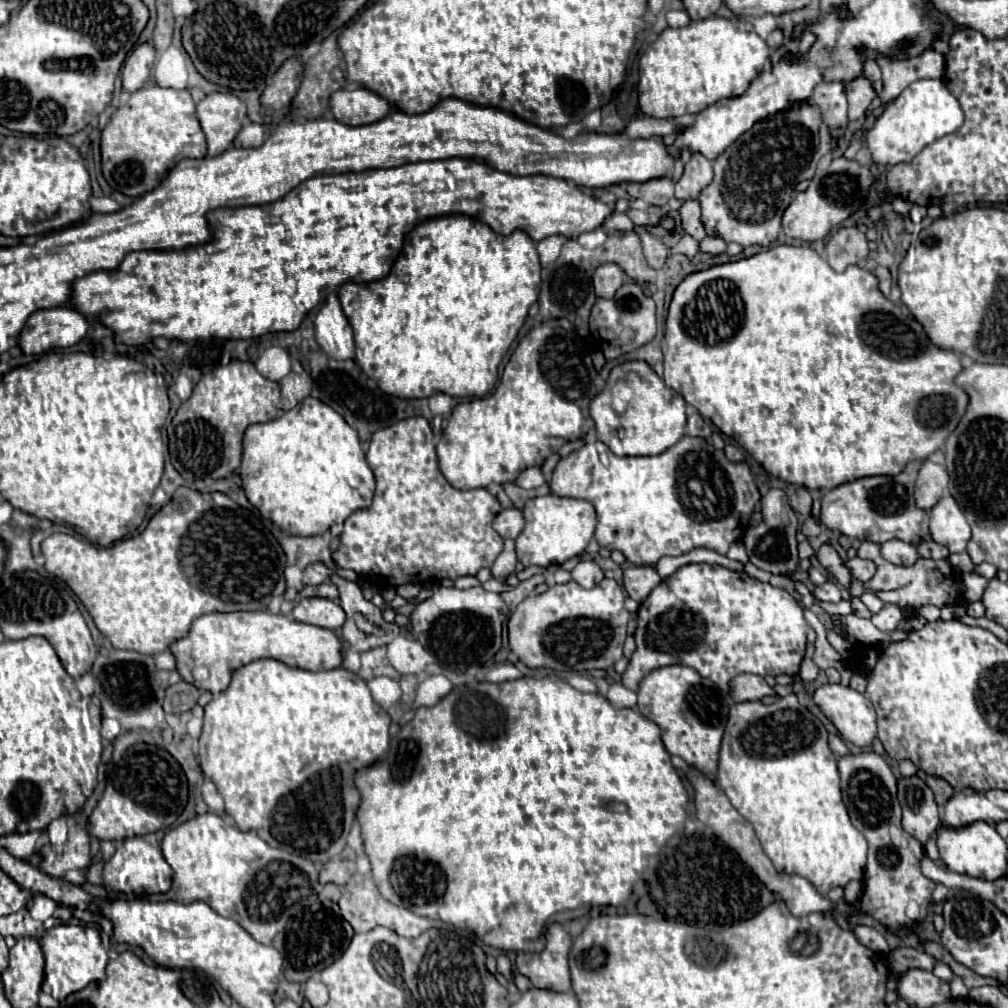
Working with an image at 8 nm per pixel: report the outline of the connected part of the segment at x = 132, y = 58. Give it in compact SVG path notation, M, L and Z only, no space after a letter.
M140 43L138 47L134 47L122 71L122 87L126 91L134 93L146 83L150 75L150 67L154 63L154 55L156 55L156 49L152 43Z

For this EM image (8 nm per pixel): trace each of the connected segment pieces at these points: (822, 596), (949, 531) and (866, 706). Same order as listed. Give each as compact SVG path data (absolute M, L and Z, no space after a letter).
M826 581L824 585L816 587L814 595L816 595L820 601L828 601L828 603L838 603L838 601L842 601L842 589L840 589L840 585L836 585L834 581Z
M944 495L930 509L930 535L936 543L950 549L950 553L964 551L970 541L970 525L952 495Z
M824 685L820 689L816 689L814 693L814 701L816 705L822 709L822 713L834 723L834 727L838 729L840 737L858 745L858 747L866 747L876 739L876 711L874 705L858 691L844 687L844 685Z

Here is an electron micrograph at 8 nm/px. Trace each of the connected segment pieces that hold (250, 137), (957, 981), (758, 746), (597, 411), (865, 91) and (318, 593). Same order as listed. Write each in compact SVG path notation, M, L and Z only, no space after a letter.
M248 123L234 139L234 147L260 147L264 143L264 127L258 123Z
M952 977L950 989L952 989L952 997L954 997L954 999L966 999L966 997L968 997L968 989L966 989L966 985L962 983L960 977Z
M794 693L778 697L770 707L756 701L736 703L730 709L716 779L736 811L752 823L764 853L772 859L778 871L806 877L822 895L832 887L844 887L852 879L862 879L868 843L850 823L842 803L836 757L828 747L828 731L818 717L798 703Z
M628 361L622 365L616 365L610 371L610 377L606 381L606 387L592 399L590 415L596 423L598 439L610 447L616 455L660 455L668 447L672 447L680 437L684 437L686 431L686 401L678 391L672 391L666 387L666 383L650 369L644 361Z
M858 75L850 81L846 81L846 95L848 95L848 117L850 117L850 121L864 117L868 105L876 97L880 97L880 93L876 93L872 81L864 75Z
M324 581L320 585L308 585L308 587L302 587L300 591L304 597L326 597L326 599L332 599L332 601L338 601L340 593L338 593L338 587L332 585L330 581Z

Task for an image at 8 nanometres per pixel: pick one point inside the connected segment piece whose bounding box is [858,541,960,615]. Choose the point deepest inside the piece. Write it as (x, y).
(929, 582)

